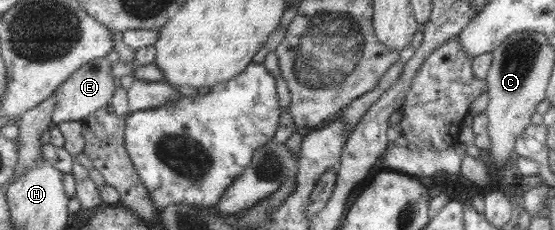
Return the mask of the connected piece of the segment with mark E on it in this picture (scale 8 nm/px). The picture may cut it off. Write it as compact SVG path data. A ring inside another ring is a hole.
M104 57L95 59L86 63L72 72L56 90L54 90L54 108L50 111L50 120L52 125L57 125L62 121L82 120L86 115L96 111L98 108L106 105L114 95L116 88L115 78L110 73L111 62Z

